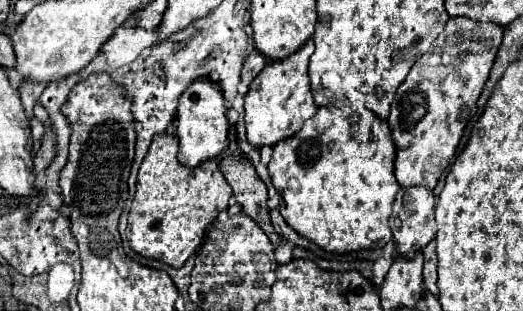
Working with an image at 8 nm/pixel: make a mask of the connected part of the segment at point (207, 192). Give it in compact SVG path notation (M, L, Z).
M161 133L153 137L137 175L137 193L127 225L127 239L135 253L159 259L175 269L179 269L197 251L205 237L205 227L213 223L223 209L227 209L227 201L233 195L215 159L191 169L179 163L177 147L175 135Z

